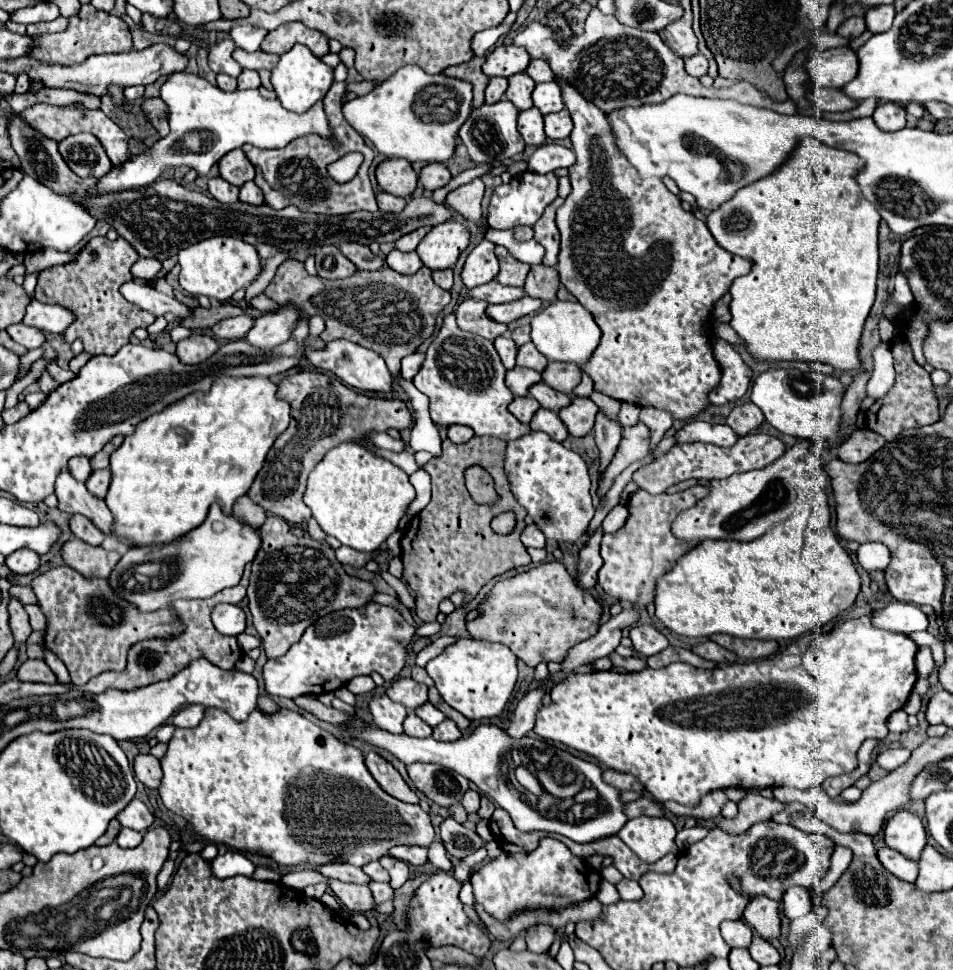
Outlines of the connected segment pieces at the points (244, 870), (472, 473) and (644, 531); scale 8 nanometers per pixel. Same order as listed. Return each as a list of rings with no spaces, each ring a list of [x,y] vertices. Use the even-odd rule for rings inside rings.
[[[228,850],[226,854],[218,854],[214,860],[210,860],[210,870],[216,878],[230,878],[236,874],[252,876],[256,872],[256,866],[242,852]]]
[[[470,466],[470,468],[466,468],[464,476],[466,476],[466,488],[468,488],[474,502],[478,502],[478,504],[494,504],[498,500],[498,492],[494,488],[492,476],[486,474],[484,468]]]
[[[694,486],[678,494],[660,496],[652,496],[638,488],[634,494],[630,494],[626,504],[628,520],[624,528],[620,528],[616,534],[602,536],[600,556],[604,564],[598,572],[600,588],[624,606],[650,606],[656,596],[654,590],[658,578],[668,574],[676,566],[676,560],[680,560],[692,548],[692,544],[684,544],[684,540],[676,540],[676,536],[672,536],[672,520],[676,520],[680,512],[692,508],[706,494],[708,486]]]

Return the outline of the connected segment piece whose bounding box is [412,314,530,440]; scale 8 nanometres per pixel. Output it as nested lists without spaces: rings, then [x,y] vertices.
[[[448,314],[436,338],[430,342],[426,360],[412,382],[422,394],[428,396],[430,418],[434,424],[466,424],[476,432],[476,436],[516,440],[526,434],[530,426],[520,424],[508,412],[508,404],[512,402],[514,394],[504,384],[504,372],[506,368],[502,366],[494,344],[482,336],[460,330],[454,314]]]

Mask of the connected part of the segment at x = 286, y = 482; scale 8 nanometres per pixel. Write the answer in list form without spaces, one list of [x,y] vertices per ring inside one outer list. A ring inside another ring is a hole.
[[[302,370],[292,376],[286,376],[278,384],[278,396],[290,402],[292,420],[286,432],[276,438],[274,448],[270,448],[262,470],[258,472],[252,488],[248,490],[248,496],[256,504],[260,504],[266,512],[272,512],[296,526],[312,516],[302,500],[302,494],[310,470],[328,450],[332,450],[342,442],[360,440],[364,432],[370,430],[376,432],[384,432],[388,428],[406,430],[412,426],[412,414],[406,402],[366,396],[338,382],[336,376],[322,372]]]

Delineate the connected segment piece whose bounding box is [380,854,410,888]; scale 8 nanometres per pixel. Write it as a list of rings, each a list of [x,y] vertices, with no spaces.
[[[386,854],[386,856],[382,856],[380,858],[380,864],[390,872],[390,876],[392,876],[392,880],[390,880],[390,886],[392,888],[400,888],[406,880],[408,880],[408,866],[402,862],[402,860],[396,860],[394,856],[390,856],[390,854]]]

